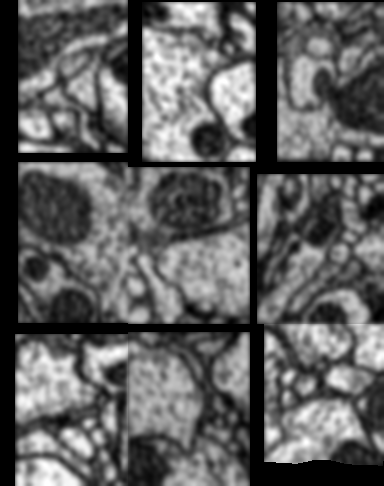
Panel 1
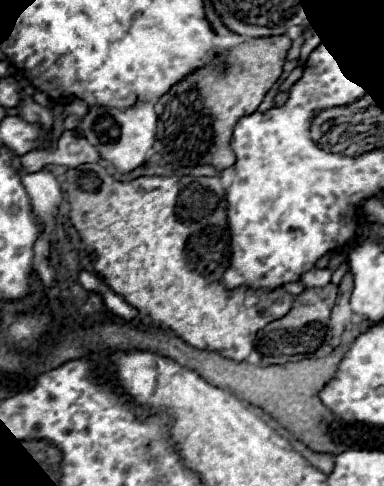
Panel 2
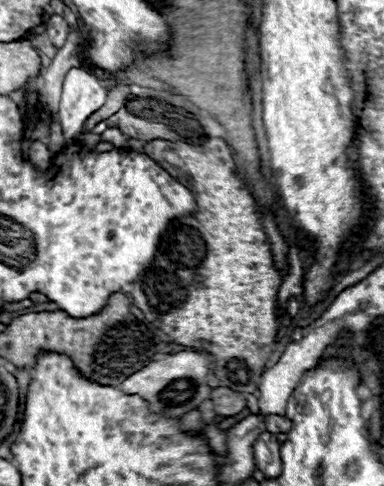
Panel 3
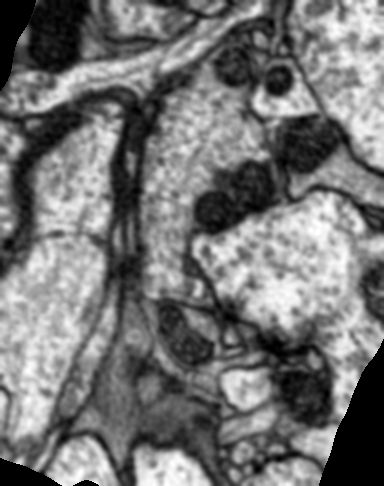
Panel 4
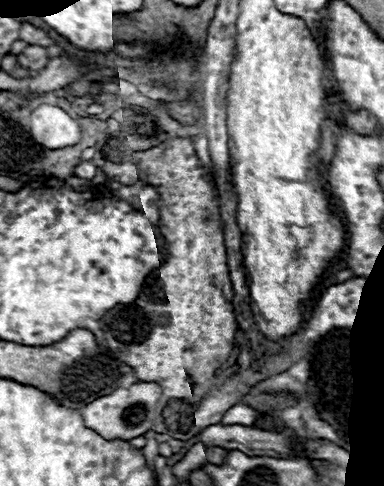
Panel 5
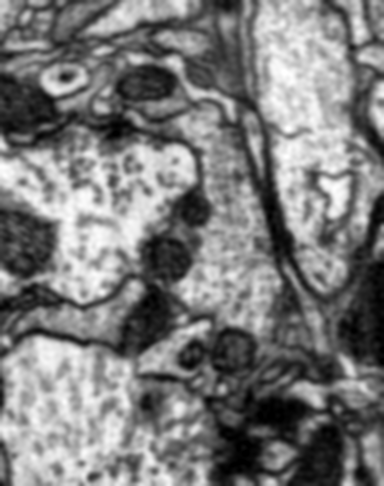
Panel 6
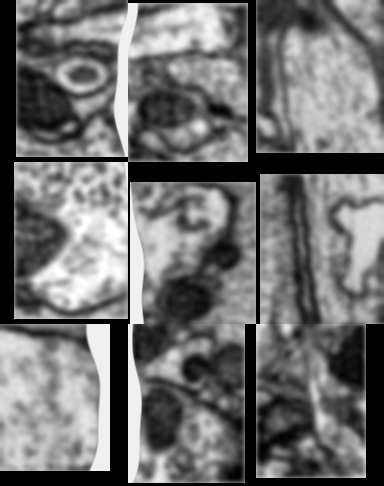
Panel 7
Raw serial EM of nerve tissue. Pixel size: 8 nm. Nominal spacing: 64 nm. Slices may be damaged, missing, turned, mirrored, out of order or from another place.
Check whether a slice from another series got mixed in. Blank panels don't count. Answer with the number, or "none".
1

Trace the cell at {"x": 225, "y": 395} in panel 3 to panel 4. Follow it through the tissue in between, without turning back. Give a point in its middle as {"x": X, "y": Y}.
{"x": 259, "y": 38}

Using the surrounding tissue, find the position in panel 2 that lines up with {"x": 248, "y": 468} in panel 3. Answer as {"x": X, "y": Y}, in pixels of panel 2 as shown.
{"x": 16, "y": 107}

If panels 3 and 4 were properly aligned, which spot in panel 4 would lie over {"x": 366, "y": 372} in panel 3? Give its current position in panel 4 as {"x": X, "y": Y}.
{"x": 81, "y": 25}

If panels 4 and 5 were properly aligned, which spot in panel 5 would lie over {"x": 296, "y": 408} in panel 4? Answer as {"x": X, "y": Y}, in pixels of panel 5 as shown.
{"x": 2, "y": 129}

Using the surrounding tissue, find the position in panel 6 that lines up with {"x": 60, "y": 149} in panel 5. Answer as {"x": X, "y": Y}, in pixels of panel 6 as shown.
{"x": 71, "y": 100}

